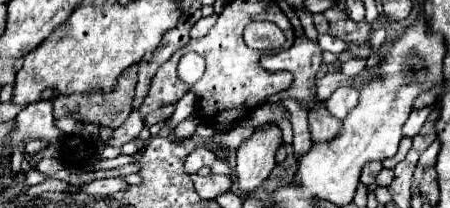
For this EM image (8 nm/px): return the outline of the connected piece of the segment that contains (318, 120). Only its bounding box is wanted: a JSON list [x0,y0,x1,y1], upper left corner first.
[310,103,342,143]

